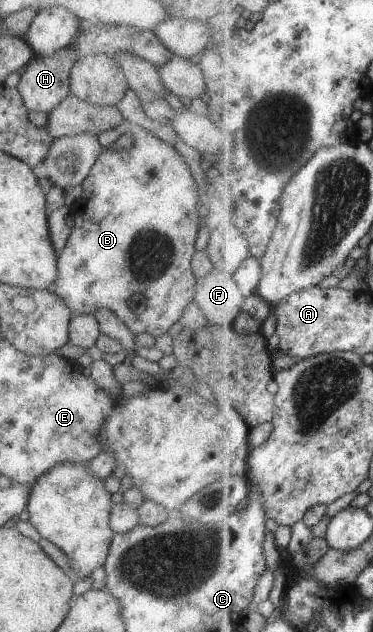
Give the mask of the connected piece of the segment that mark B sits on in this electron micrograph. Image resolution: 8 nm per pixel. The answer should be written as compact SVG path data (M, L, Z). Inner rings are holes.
M127 120L121 121L119 126L109 129L109 131L101 131L96 135L99 145L101 145L101 153L93 162L87 175L81 181L82 194L75 203L72 209L73 225L68 235L65 247L58 253L57 256L57 277L53 283L49 283L47 289L60 297L69 308L69 311L75 314L92 314L96 309L105 308L117 315L117 319L121 319L121 323L133 333L139 335L140 333L147 333L154 338L163 335L167 329L177 322L181 317L182 311L187 307L187 304L194 299L195 277L193 275L190 261L192 255L195 253L194 241L202 221L208 217L203 212L203 200L200 181L195 173L191 172L185 160L181 157L173 146L163 142L157 138L155 134L147 129L130 123ZM123 135L131 135L133 137L133 145L129 149L113 149L113 143Z

